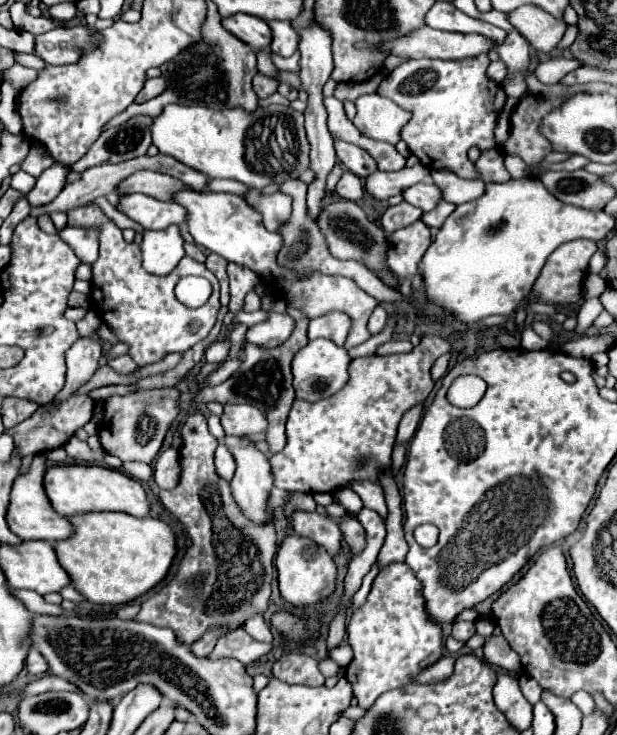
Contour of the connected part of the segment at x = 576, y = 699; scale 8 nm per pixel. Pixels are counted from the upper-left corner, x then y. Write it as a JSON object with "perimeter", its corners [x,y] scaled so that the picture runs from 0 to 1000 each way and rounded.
{"perimeter":[[[937,941],[937,944],[930,944],[930,947],[927,947],[927,955],[943,966],[943,971],[947,971],[947,974],[959,971],[959,969],[963,969],[963,963],[966,963],[966,958],[963,958],[959,947],[956,947],[956,944],[950,944],[950,941]]]}

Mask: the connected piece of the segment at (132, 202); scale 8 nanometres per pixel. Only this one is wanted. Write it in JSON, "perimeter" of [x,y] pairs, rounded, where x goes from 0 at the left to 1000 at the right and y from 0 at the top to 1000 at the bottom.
{"perimeter":[[[207,264],[207,267],[198,267],[194,269],[194,278],[191,278],[191,286],[201,288],[204,294],[211,294],[214,299],[220,299],[230,310],[237,313],[266,313],[279,305],[298,305],[301,302],[301,283],[285,278],[285,275],[263,275],[263,272],[253,272],[246,267],[237,267],[237,264]]]}

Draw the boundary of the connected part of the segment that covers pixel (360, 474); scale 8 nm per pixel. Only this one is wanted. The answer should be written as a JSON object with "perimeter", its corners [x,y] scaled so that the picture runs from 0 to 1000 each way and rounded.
{"perimeter":[[[687,457],[681,471],[674,471],[661,482],[632,482],[632,484],[593,484],[574,487],[564,498],[564,520],[545,536],[499,547],[480,541],[473,558],[467,563],[464,593],[467,604],[457,615],[438,620],[444,661],[470,667],[470,669],[538,669],[545,664],[558,664],[571,653],[613,653],[613,639],[632,634],[635,607],[642,599],[642,582],[658,558],[674,550],[684,550],[703,528],[697,514],[697,501],[710,484],[729,479],[733,468],[710,457]]]}

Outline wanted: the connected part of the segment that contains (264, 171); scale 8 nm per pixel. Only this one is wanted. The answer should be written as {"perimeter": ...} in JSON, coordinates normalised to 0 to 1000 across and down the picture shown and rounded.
{"perimeter":[[[272,141],[246,169],[246,193],[263,210],[334,237],[337,242],[376,242],[402,256],[425,259],[434,250],[483,245],[502,229],[502,196],[493,180],[493,155],[457,141],[395,150]]]}

